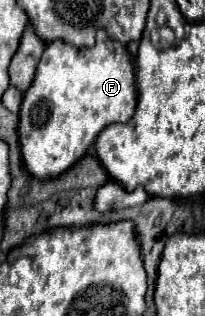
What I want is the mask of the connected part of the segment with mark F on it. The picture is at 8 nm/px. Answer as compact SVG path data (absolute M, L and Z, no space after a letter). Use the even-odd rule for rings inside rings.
M98 38L92 48L78 50L66 42L46 46L32 86L20 104L20 154L24 168L40 180L56 178L74 166L94 138L114 122L128 122L136 106L134 68L124 44Z

